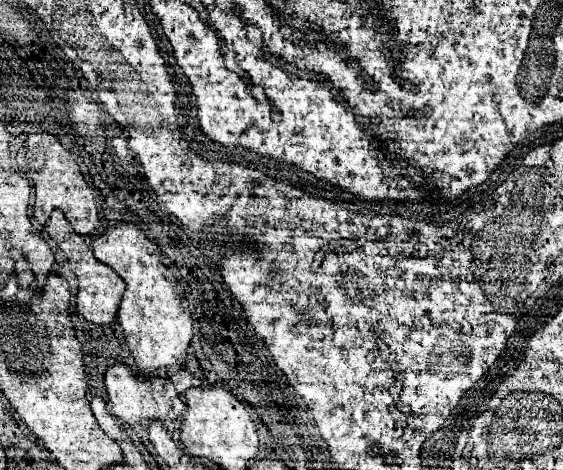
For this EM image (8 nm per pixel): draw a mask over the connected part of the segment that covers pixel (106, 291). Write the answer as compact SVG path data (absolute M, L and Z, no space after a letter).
M54 210L50 220L46 222L46 232L48 236L56 242L56 246L68 254L68 262L78 278L78 296L76 296L76 308L78 312L94 322L94 324L110 324L116 320L116 312L118 312L118 304L120 304L120 298L126 290L126 282L112 270L108 268L106 264L98 262L92 254L92 250L88 248L88 244L82 240L82 236L78 236L74 232L74 228L70 226L70 222L64 218L64 214L60 210Z

